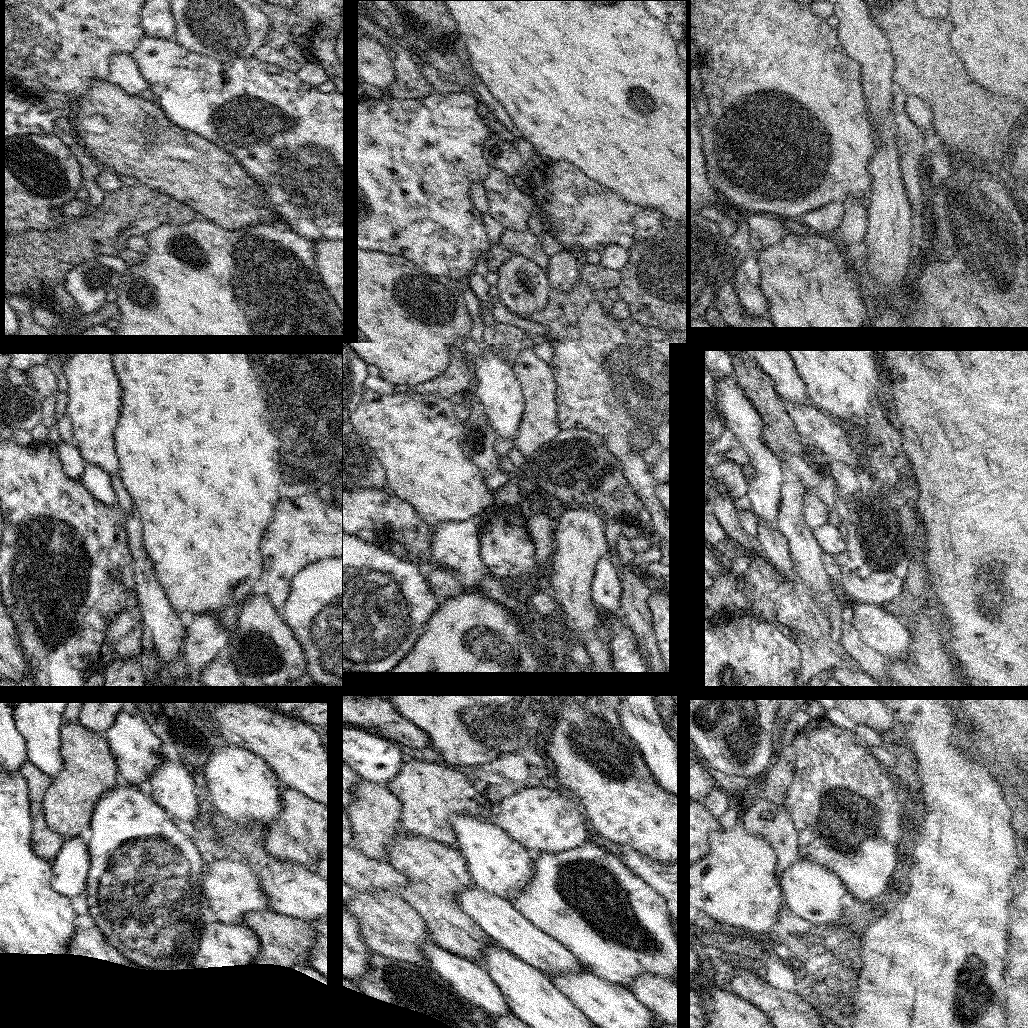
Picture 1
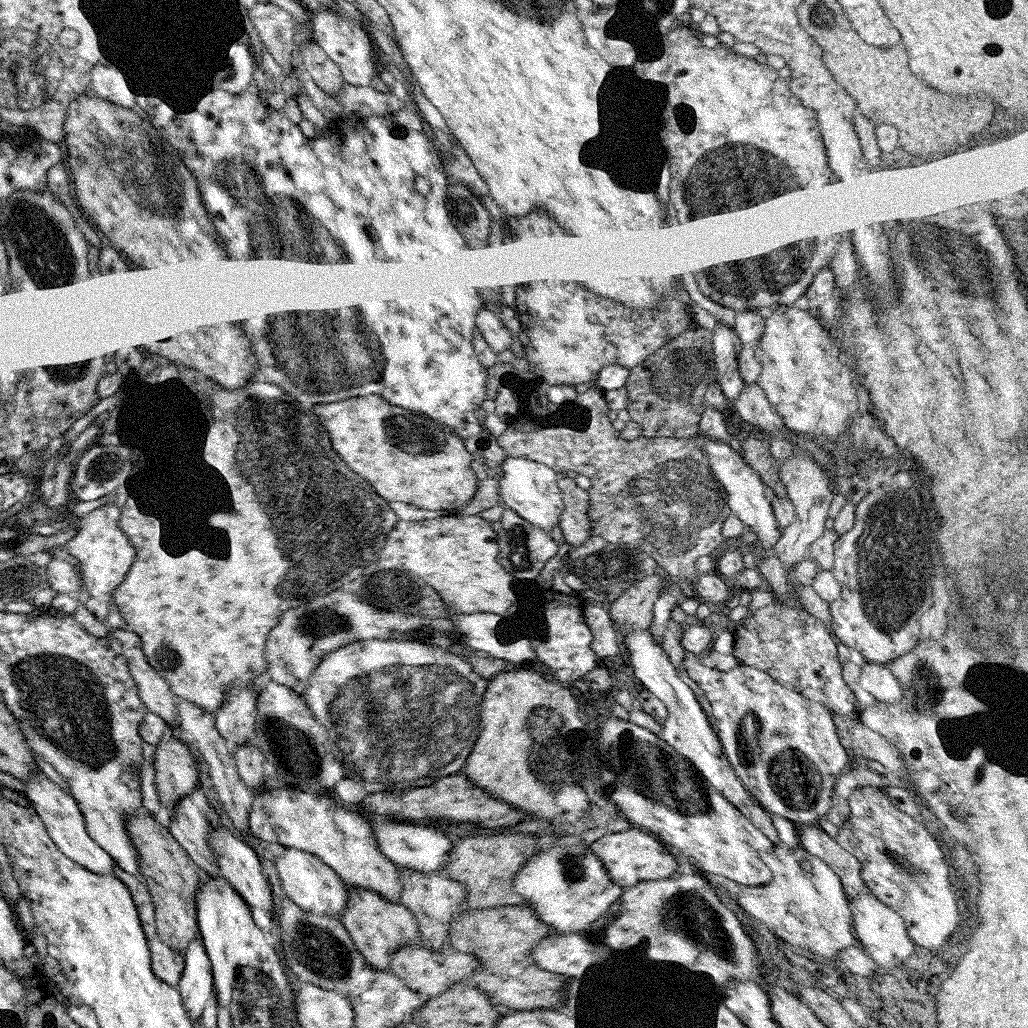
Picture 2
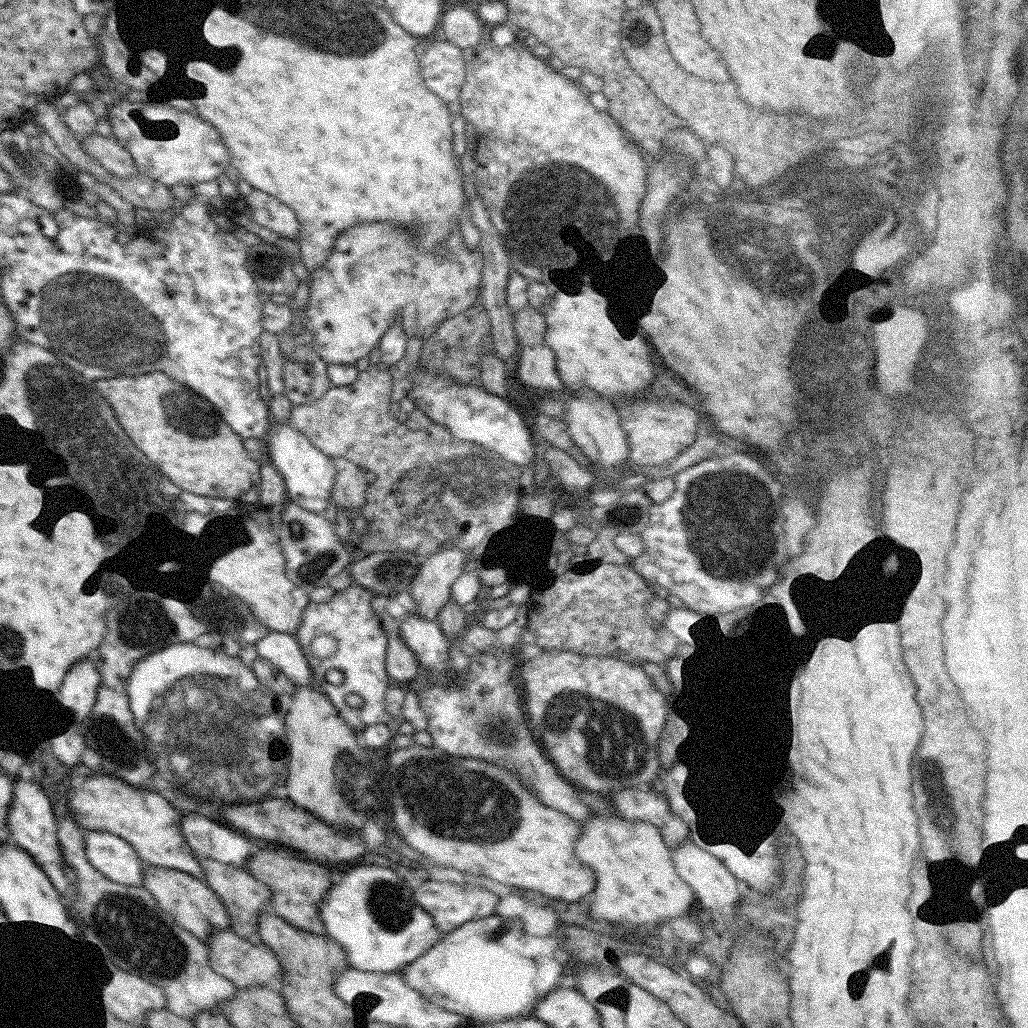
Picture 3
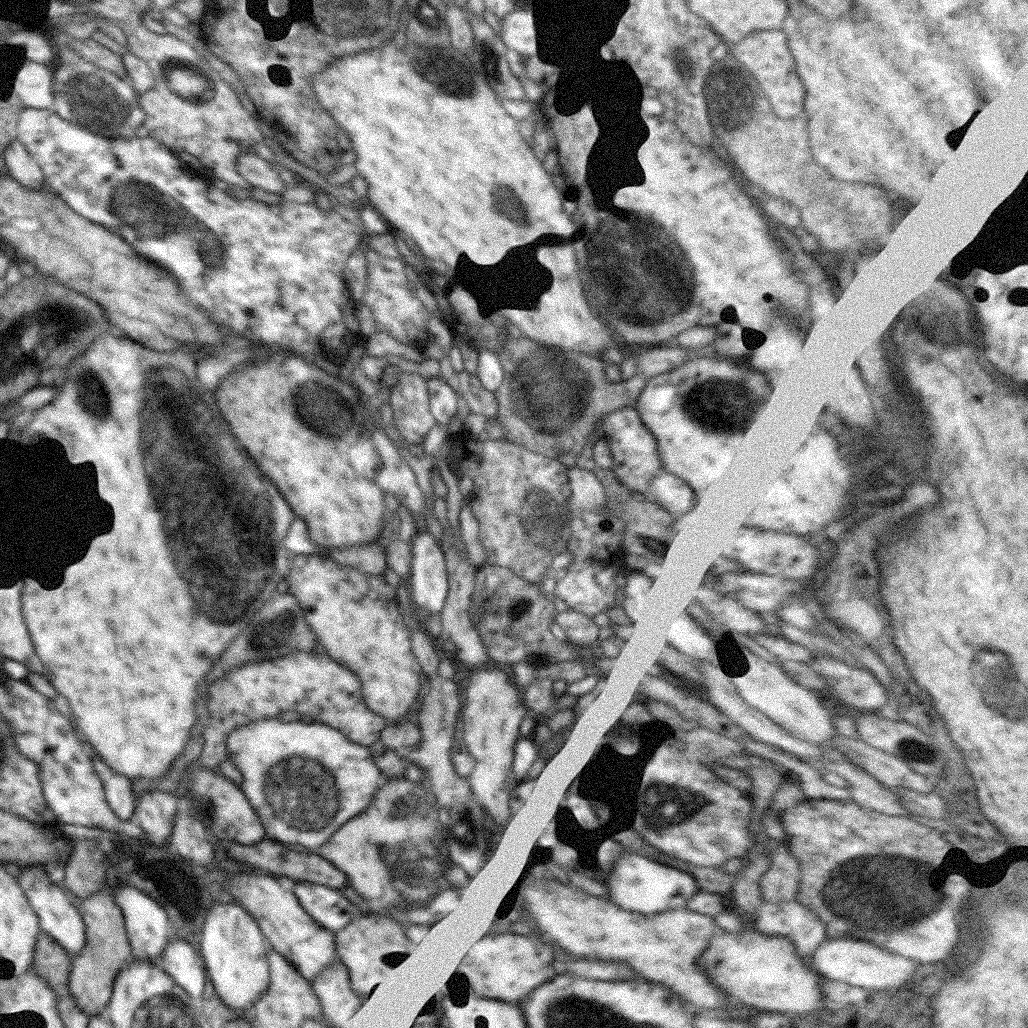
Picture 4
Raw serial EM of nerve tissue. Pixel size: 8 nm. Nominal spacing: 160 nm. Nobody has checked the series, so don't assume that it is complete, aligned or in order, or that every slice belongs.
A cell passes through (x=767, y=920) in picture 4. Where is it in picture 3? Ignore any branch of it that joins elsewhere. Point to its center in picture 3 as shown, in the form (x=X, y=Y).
(x=644, y=805)

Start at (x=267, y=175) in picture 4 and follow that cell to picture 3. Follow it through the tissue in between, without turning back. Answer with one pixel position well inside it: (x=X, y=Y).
(x=107, y=151)

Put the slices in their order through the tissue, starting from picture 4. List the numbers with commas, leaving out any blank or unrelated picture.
4, 1, 2, 3

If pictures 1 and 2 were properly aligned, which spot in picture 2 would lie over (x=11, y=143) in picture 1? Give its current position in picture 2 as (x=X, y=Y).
(x=25, y=211)

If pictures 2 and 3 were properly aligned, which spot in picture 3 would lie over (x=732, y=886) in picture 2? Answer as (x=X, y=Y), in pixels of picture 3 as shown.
(x=574, y=905)

